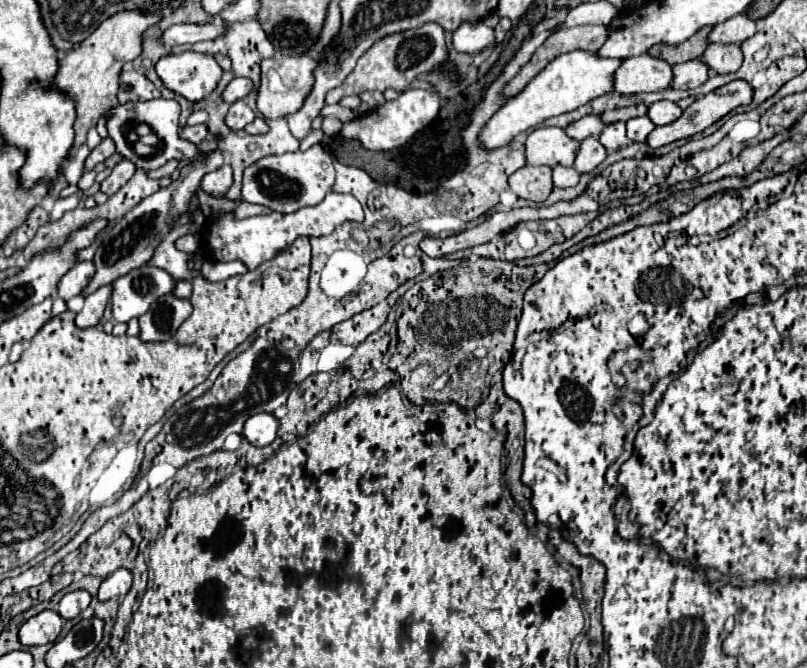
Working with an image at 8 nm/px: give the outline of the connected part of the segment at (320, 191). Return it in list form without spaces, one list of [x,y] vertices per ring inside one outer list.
[[[312,145],[308,151],[284,155],[268,155],[244,169],[242,197],[248,203],[266,205],[278,213],[294,213],[300,207],[318,205],[334,185],[334,165],[330,153],[322,145]]]

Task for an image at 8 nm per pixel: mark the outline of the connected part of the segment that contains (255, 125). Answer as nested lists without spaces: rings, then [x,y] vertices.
[[[256,117],[252,123],[248,123],[248,125],[244,127],[244,131],[250,133],[250,135],[262,135],[262,133],[268,131],[268,125],[266,125],[266,121],[264,121],[262,117]]]

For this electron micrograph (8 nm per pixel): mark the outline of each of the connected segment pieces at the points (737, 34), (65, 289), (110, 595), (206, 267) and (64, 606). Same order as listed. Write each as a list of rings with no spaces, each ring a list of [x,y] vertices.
[[[736,15],[730,17],[728,21],[714,25],[714,29],[708,35],[710,43],[724,43],[724,45],[740,45],[742,41],[746,41],[748,37],[752,37],[756,33],[756,23],[746,15]]]
[[[82,261],[78,265],[74,265],[58,283],[58,295],[68,301],[76,295],[80,295],[80,291],[88,285],[88,281],[92,279],[94,273],[94,263],[92,261]]]
[[[116,569],[112,575],[108,575],[100,589],[98,589],[98,599],[108,601],[108,599],[122,599],[132,587],[132,573],[128,569]]]
[[[204,261],[204,265],[200,267],[200,275],[204,279],[210,279],[212,283],[214,281],[224,281],[228,277],[234,277],[234,275],[240,275],[240,273],[246,273],[246,265],[240,263],[240,261],[228,261],[228,263],[220,263],[220,261]]]
[[[72,591],[72,593],[64,595],[64,599],[58,603],[58,613],[64,619],[74,619],[88,605],[90,605],[90,593],[88,591]]]

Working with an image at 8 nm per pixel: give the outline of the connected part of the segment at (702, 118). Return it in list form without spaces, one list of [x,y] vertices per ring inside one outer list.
[[[736,79],[736,81],[732,81],[732,83],[724,85],[724,87],[720,87],[720,89],[712,91],[712,93],[708,93],[708,95],[702,95],[702,97],[698,97],[698,99],[682,113],[680,119],[676,119],[676,121],[670,123],[670,125],[656,127],[656,129],[648,135],[648,141],[646,141],[646,143],[648,143],[652,149],[658,149],[658,147],[668,145],[668,143],[672,143],[672,141],[692,137],[692,135],[704,131],[706,127],[710,127],[712,123],[716,123],[718,119],[722,119],[722,117],[724,117],[726,113],[730,113],[732,109],[736,109],[736,107],[740,107],[740,105],[748,105],[748,103],[752,101],[752,93],[754,93],[754,89],[752,89],[752,85],[750,85],[748,81]]]

